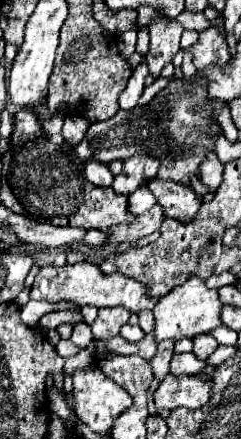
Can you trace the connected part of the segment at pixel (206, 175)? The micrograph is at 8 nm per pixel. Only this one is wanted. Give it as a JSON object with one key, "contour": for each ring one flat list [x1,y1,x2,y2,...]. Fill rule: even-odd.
{"contour":[[205,159,205,163,201,165,201,183,209,185,211,189,217,189,217,185,223,179,223,163,219,159]]}

